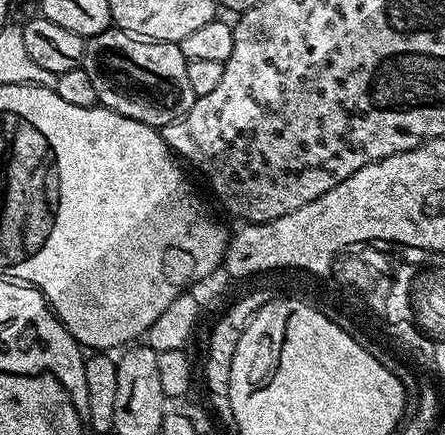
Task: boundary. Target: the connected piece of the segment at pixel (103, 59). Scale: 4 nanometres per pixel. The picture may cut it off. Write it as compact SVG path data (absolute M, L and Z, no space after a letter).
M110 29L93 35L85 40L85 71L95 84L97 102L102 107L109 107L123 117L143 121L155 128L166 127L171 121L181 119L195 105L198 95L187 78L189 60L183 57L180 46L176 43L159 43L129 35L125 31Z

